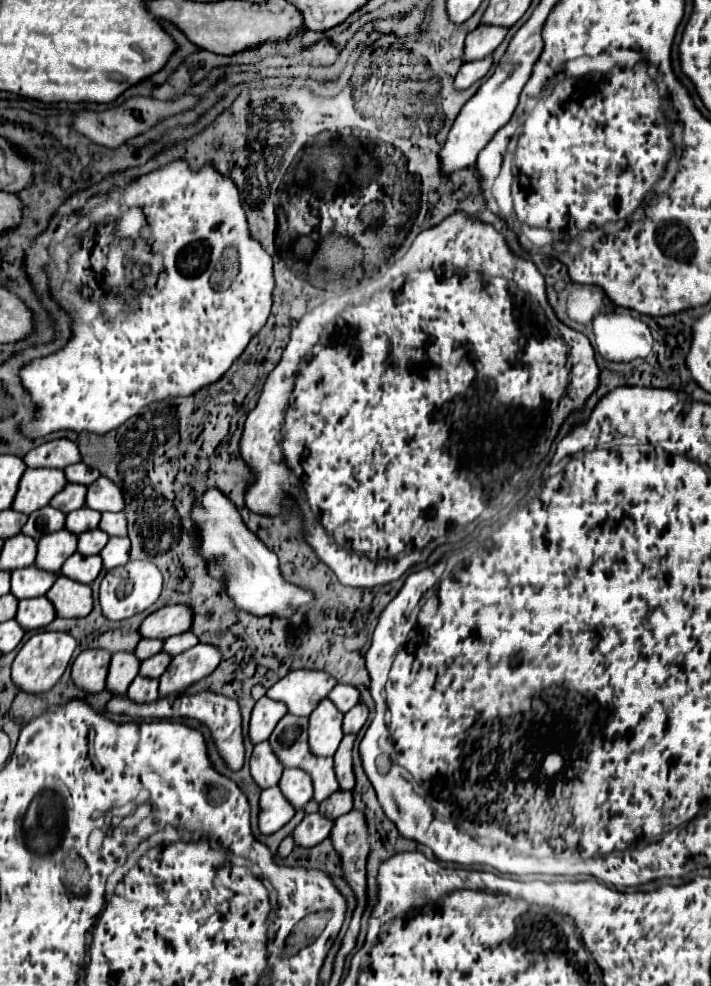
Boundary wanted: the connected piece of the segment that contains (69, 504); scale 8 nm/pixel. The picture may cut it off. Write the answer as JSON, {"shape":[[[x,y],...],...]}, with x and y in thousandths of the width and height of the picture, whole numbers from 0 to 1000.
{"shape":[[[94,491],[86,499],[80,499],[72,505],[69,513],[83,515],[89,521],[97,521],[120,513],[120,499],[122,499],[122,493],[117,491]]]}

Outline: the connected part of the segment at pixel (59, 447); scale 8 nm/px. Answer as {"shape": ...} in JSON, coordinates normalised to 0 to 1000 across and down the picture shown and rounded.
{"shape":[[[83,444],[46,454],[32,467],[41,475],[83,475],[86,477],[97,471],[111,469],[114,462],[105,448],[100,448],[97,444]]]}

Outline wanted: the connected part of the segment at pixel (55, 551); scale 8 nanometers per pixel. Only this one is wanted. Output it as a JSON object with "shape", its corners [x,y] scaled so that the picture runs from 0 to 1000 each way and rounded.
{"shape":[[[83,538],[60,544],[52,550],[52,568],[49,574],[66,580],[83,580],[89,570],[105,562],[108,558],[108,544],[97,538]]]}

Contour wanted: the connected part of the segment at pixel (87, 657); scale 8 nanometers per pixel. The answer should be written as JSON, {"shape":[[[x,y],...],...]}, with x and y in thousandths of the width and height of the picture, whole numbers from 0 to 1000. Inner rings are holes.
{"shape":[[[117,659],[100,675],[100,690],[125,704],[142,702],[148,698],[153,669],[156,663],[150,659]]]}

